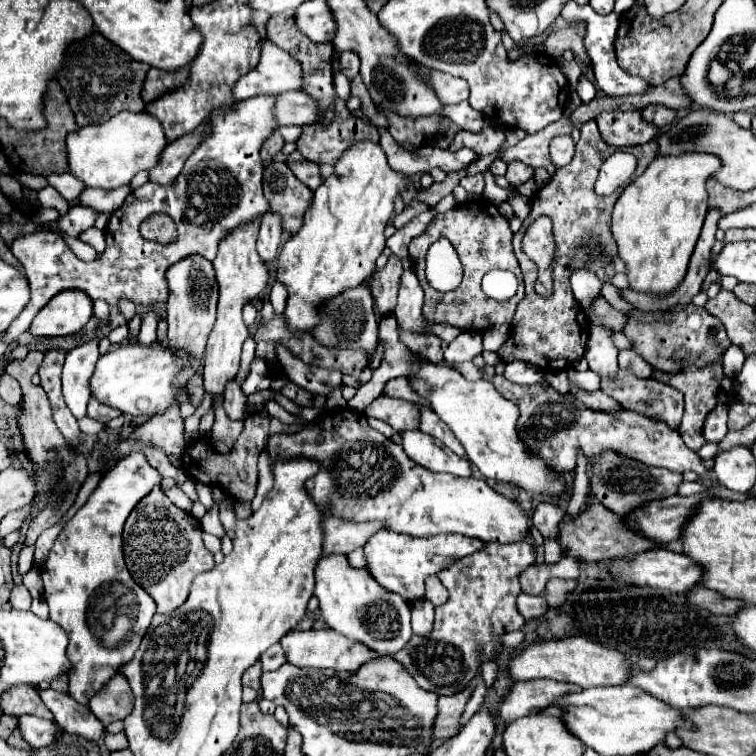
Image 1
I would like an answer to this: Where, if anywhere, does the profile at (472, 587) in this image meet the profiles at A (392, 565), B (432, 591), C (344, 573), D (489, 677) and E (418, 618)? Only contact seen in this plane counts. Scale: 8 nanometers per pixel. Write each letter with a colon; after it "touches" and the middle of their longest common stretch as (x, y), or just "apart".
A: touches (460, 559)
B: touches (445, 588)
C: touches (403, 647)
D: touches (484, 662)
E: touches (432, 624)

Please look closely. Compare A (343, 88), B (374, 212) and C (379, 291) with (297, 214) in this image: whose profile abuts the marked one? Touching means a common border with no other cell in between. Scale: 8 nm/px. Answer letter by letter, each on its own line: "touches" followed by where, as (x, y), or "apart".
A: apart
B: touches (304, 214)
C: apart

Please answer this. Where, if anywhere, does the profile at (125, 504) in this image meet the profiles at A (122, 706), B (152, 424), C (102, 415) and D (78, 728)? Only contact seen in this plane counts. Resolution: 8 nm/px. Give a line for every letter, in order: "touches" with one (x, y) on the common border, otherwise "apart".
A: touches (102, 688)
B: touches (129, 454)
C: apart
D: touches (76, 700)

